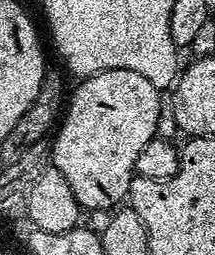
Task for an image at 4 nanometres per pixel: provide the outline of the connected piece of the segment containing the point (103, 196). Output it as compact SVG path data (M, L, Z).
M127 70L96 72L77 85L53 135L52 166L68 180L68 188L83 211L110 212L127 201L130 181L136 177L136 156L159 133L163 95L140 72Z

